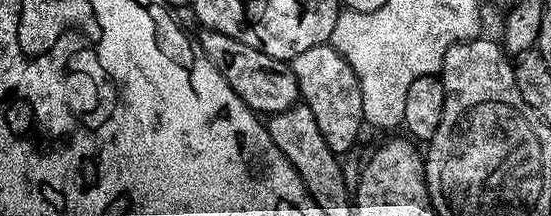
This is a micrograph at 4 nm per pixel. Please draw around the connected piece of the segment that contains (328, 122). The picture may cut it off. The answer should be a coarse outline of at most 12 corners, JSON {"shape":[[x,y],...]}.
{"shape":[[333,45],[291,65],[323,140],[345,156],[365,122],[351,64]]}

